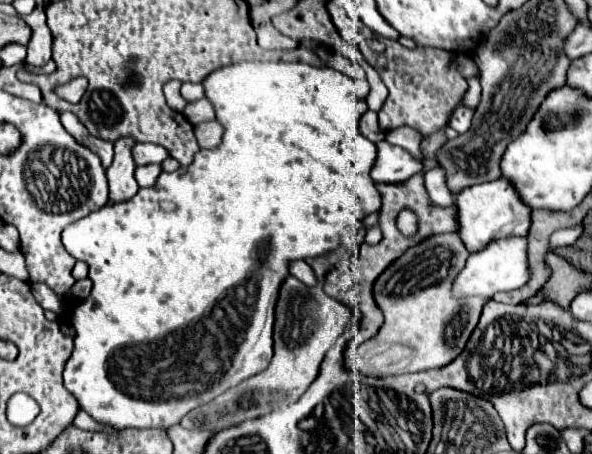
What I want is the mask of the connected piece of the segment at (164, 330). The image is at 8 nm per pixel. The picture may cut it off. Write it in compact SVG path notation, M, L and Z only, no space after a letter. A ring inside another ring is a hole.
M242 61L242 63L232 63L232 65L226 65L226 67L220 67L216 71L212 71L210 77L206 77L202 81L204 85L204 93L206 93L206 99L212 103L214 111L216 111L216 121L222 123L224 127L224 135L222 135L222 143L214 149L200 149L196 155L194 155L194 161L188 165L188 167L180 167L178 171L174 173L162 173L156 181L154 187L150 189L140 189L132 199L128 201L122 201L122 203L112 203L112 205L106 205L102 207L100 211L94 211L82 219L78 219L76 223L68 225L64 231L62 231L62 243L64 247L70 251L70 255L74 255L78 261L86 261L88 267L90 267L90 281L92 281L92 291L90 291L90 297L80 303L74 311L72 311L72 325L76 329L76 337L74 337L74 349L72 349L72 355L70 359L66 361L64 365L64 387L78 399L80 403L80 409L84 409L88 415L92 415L96 421L102 421L102 423L110 423L110 425L116 425L118 429L126 429L126 427L136 427L136 429L144 429L144 427L162 427L162 429L168 429L176 423L180 423L180 419L196 409L198 405L204 405L208 401L212 401L214 397L222 395L224 391L228 391L230 387L236 387L238 383L242 383L244 379L264 371L272 359L272 325L274 325L274 299L278 297L278 283L282 283L282 279L286 277L288 273L288 263L292 259L306 259L306 257L316 257L316 255L322 255L322 253L328 253L332 249L338 247L340 243L340 233L344 227L348 227L352 221L360 221L364 217L368 217L370 213L376 213L378 207L380 207L380 195L374 187L374 181L370 179L370 163L374 163L374 143L370 143L362 133L360 133L360 127L358 127L358 121L360 121L360 107L358 107L358 99L354 97L354 79L348 77L346 73L340 73L340 71L334 71L332 67L312 67L312 65L306 65L306 63L286 63L286 61Z

